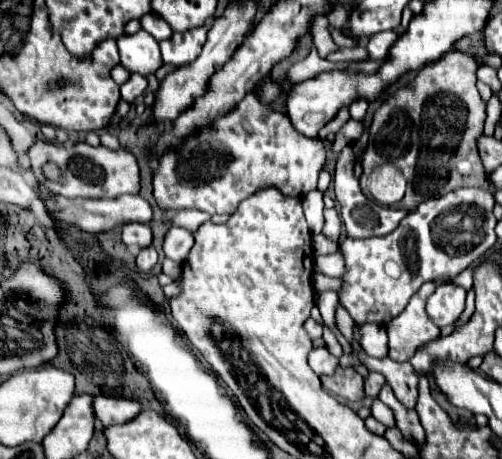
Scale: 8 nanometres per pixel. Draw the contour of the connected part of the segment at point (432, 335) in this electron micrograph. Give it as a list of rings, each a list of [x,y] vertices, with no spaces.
[[[422,285],[422,289],[410,299],[404,313],[386,325],[390,339],[390,359],[398,363],[408,361],[416,353],[418,345],[440,337],[440,329],[432,323],[424,307],[426,299],[434,293],[434,287],[436,285]]]

